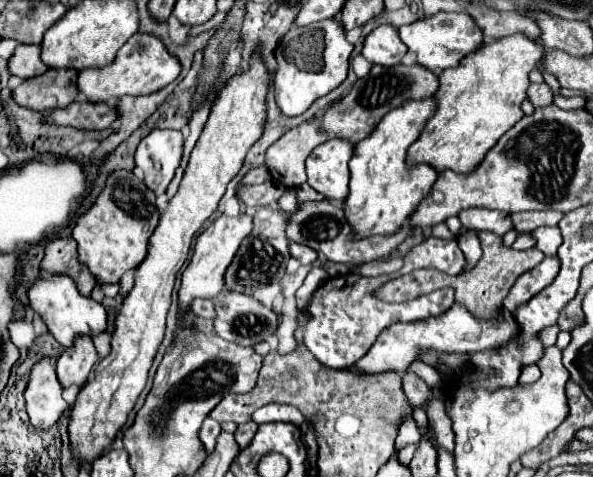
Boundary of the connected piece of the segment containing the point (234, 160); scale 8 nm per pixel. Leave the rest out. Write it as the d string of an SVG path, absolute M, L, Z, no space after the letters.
M256 53L250 59L248 71L242 75L234 75L230 83L220 91L214 109L210 109L210 117L190 155L190 163L186 167L178 193L170 199L168 209L162 213L160 223L150 237L148 255L136 273L134 287L126 295L116 315L112 351L108 357L100 361L100 365L94 371L94 377L90 377L90 381L82 387L78 401L72 407L68 433L72 441L72 451L82 461L102 455L102 451L114 441L116 433L126 423L128 413L132 411L138 395L146 385L148 369L164 337L166 313L170 307L170 295L174 289L176 273L188 257L192 237L196 231L200 231L204 221L216 211L226 191L226 185L240 171L248 149L262 135L262 125L266 117L266 85L268 69Z

